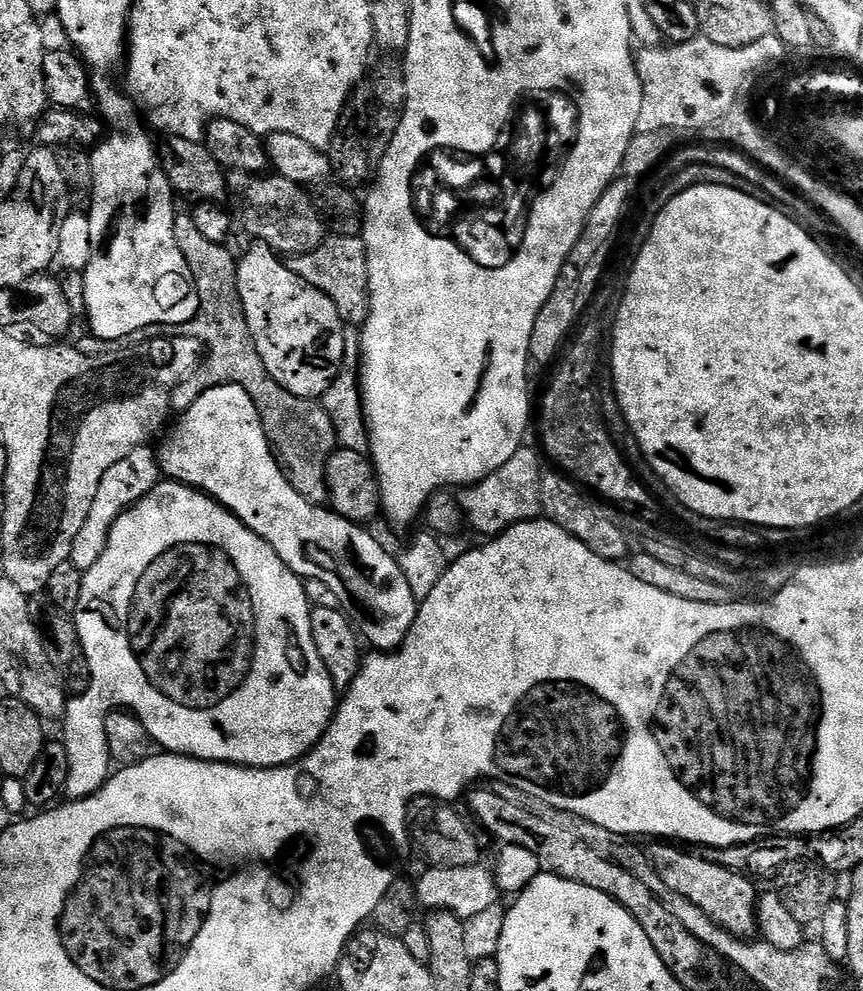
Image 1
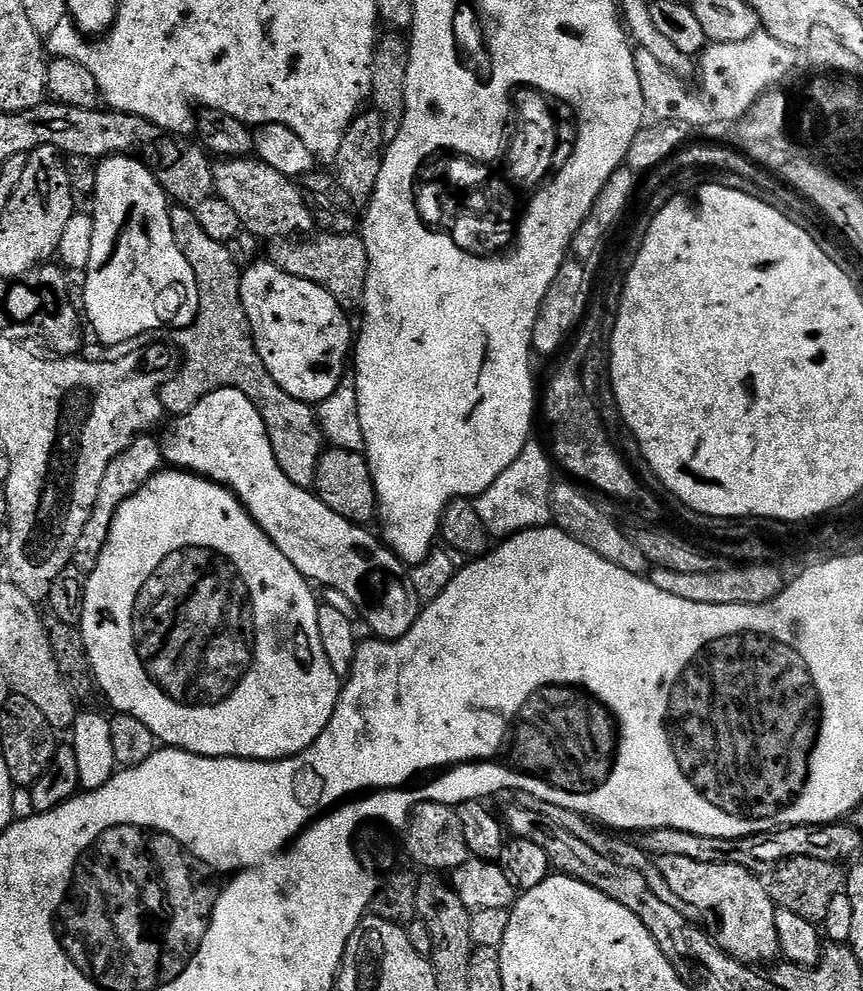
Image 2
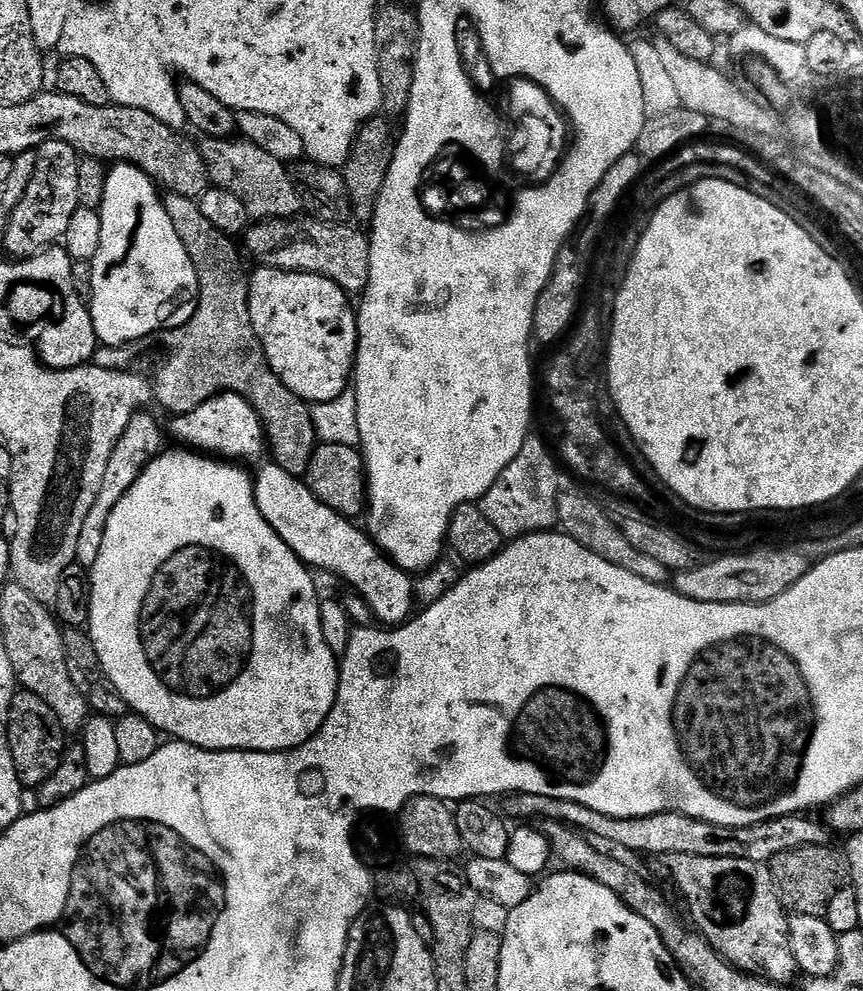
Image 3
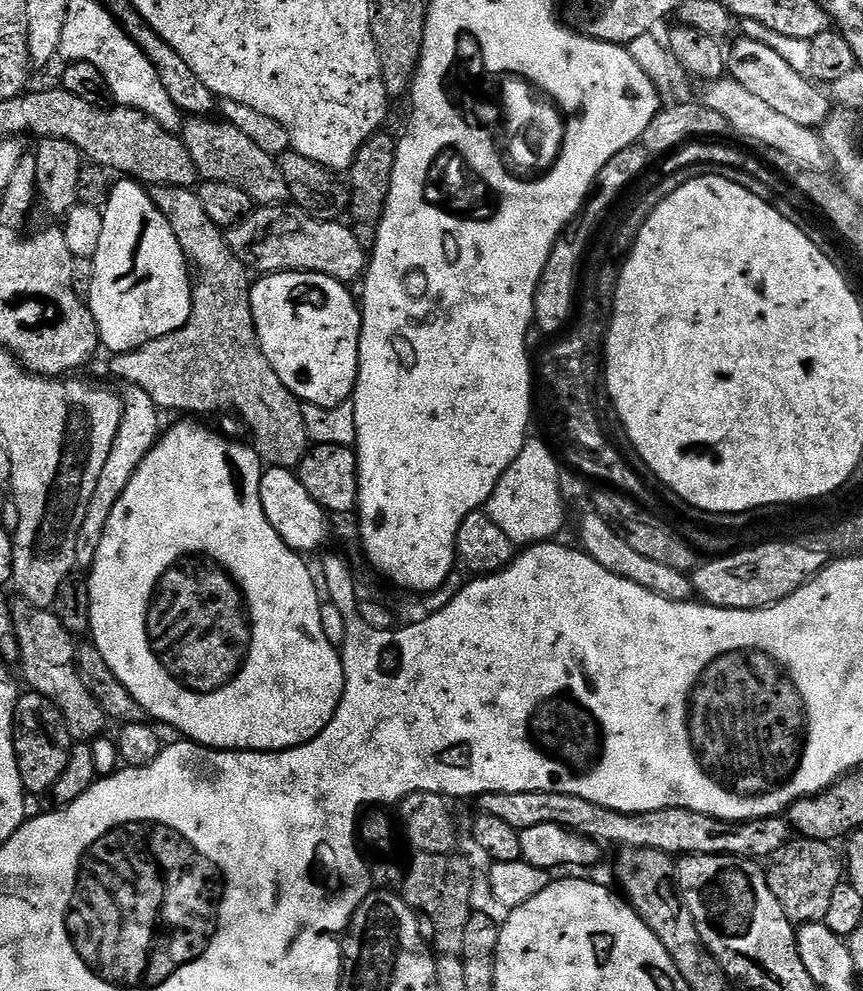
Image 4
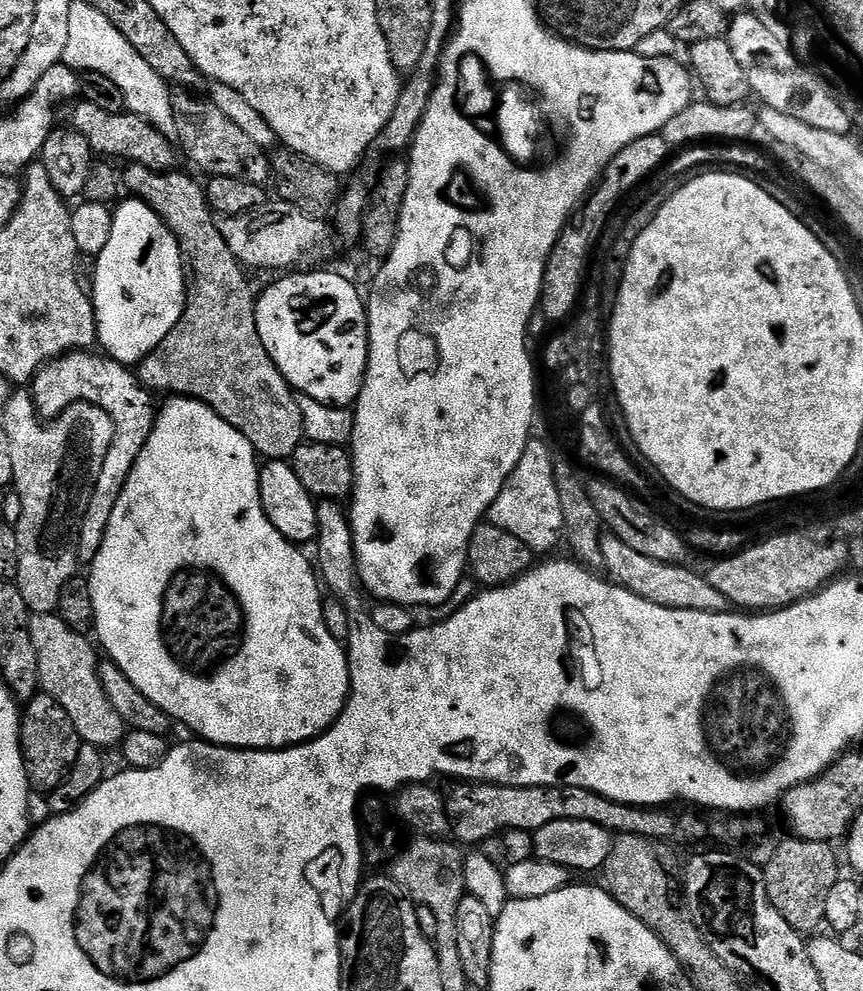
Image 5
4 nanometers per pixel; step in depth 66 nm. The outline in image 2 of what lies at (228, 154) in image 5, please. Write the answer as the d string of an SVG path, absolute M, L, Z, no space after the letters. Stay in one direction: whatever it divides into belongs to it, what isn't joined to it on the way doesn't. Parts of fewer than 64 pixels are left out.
M247 156L220 158L212 165L215 195L222 197L238 213L240 227L252 236L275 242L281 238L300 238L311 233L318 221L308 201L305 200L301 185L293 177L278 174L274 166Z

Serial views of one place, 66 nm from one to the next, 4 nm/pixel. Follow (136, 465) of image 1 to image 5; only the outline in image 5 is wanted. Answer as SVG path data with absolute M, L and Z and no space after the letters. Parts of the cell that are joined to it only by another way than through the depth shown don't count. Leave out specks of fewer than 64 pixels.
M81 350L49 360L30 384L30 395L41 419L54 420L74 404L96 404L110 414L116 427L104 469L102 474L98 474L98 482L90 498L88 512L80 522L80 564L84 566L91 565L102 546L113 503L126 486L126 478L142 454L158 415L157 405L152 405L153 393L144 387L131 367L119 364L107 354L96 354L92 350Z

